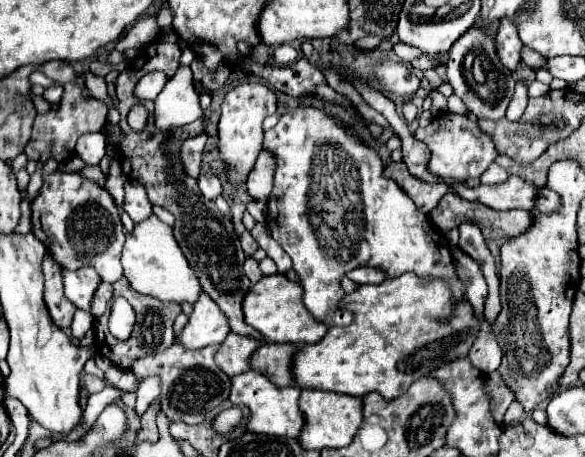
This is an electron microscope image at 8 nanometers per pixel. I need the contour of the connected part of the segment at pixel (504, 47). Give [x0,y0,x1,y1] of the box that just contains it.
[494,18,522,72]

